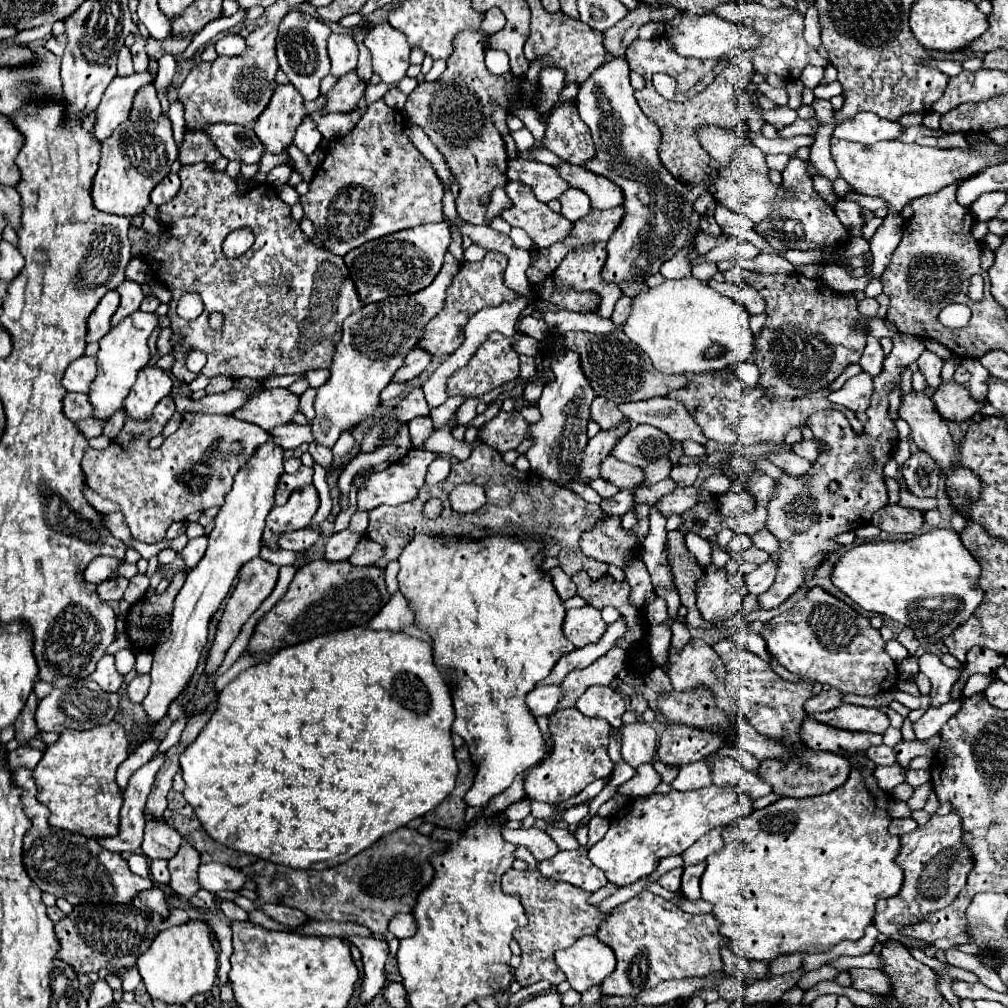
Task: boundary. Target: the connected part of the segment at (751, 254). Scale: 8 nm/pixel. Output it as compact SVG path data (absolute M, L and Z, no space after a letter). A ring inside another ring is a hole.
M720 236L720 242L706 254L698 256L694 250L690 252L690 264L700 264L704 260L710 262L722 262L722 260L752 260L760 252L750 242L736 238L736 236Z

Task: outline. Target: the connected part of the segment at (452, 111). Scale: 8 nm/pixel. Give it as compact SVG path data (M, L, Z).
M492 8L486 12L484 22L480 26L480 32L464 30L456 34L454 52L450 54L446 62L446 70L436 82L424 82L420 84L406 100L404 116L418 124L428 138L434 142L434 146L444 154L452 176L460 184L460 192L456 198L456 212L458 218L468 224L484 224L486 206L480 206L482 194L492 194L492 190L498 184L506 184L506 150L502 136L498 134L496 126L492 124L492 100L498 100L504 108L508 104L508 96L514 94L520 100L536 102L538 88L530 86L530 90L524 88L528 84L524 78L516 78L512 72L504 76L494 76L484 66L484 52L486 46L481 32L496 33L500 31L506 18L498 8Z

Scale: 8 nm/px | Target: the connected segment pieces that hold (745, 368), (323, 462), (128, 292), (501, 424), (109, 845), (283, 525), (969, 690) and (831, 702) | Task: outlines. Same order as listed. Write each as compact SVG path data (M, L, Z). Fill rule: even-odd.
M740 362L738 364L738 370L736 370L736 376L746 384L746 386L756 386L758 384L758 368L752 364L752 362Z
M314 444L311 446L310 452L313 452L313 459L319 465L324 466L324 468L330 468L330 462L332 462L332 450L330 448L324 448L320 444Z
M126 280L126 282L122 282L116 290L118 290L118 294L120 294L120 306L118 306L118 310L114 312L114 316L112 316L112 326L120 324L128 314L136 312L138 306L142 304L142 300L144 300L142 288L140 288L140 284L136 284L136 282L128 282L128 280Z
M500 410L496 418L492 418L482 430L478 430L478 440L504 454L508 450L514 450L526 438L526 430L528 422L518 410L514 414Z
M160 754L158 758L152 758L148 764L144 764L130 776L128 788L124 792L124 806L120 810L120 832L112 838L100 838L98 840L100 846L116 854L124 854L124 852L134 854L140 850L144 822L146 822L144 806L162 762L164 762L164 754Z
M314 486L294 490L284 506L272 508L272 512L268 514L264 528L264 544L270 548L278 548L278 534L308 526L318 510L318 504L320 500Z
M980 673L972 674L962 691L961 696L963 698L970 698L972 695L984 692L984 690L990 685L994 680L995 676L992 675L984 675Z
M830 688L828 692L820 692L818 696L812 696L808 698L808 702L804 704L804 712L808 716L816 714L816 712L826 712L826 710L832 710L836 706L842 704L842 692Z

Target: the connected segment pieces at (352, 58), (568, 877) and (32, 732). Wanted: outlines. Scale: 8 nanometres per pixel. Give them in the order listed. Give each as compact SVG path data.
M332 34L328 40L328 54L332 60L330 74L340 78L356 68L358 46L350 34Z
M582 848L562 850L556 856L540 862L538 870L546 878L552 878L558 882L568 882L586 892L596 892L598 888L608 884L608 880L604 878L604 872L588 860L586 850L582 850Z
M32 690L32 694L28 696L28 702L24 704L24 710L20 712L20 718L16 718L18 722L14 724L16 726L16 740L20 742L20 746L24 746L26 740L34 738L38 732L36 732L36 724L34 724L34 712L36 712L36 704L38 704L38 698Z

